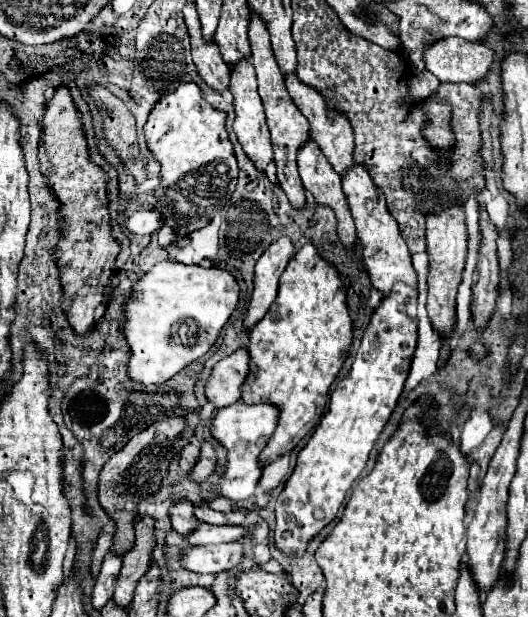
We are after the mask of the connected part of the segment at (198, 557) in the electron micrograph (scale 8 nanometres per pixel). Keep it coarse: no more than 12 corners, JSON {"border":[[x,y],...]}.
{"border":[[201,545],[183,553],[195,573],[243,563],[243,545]]}

